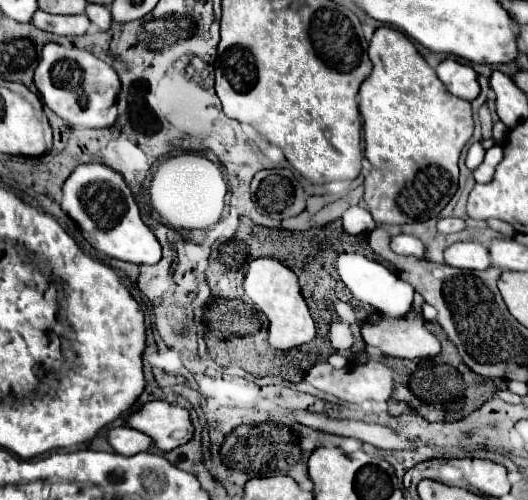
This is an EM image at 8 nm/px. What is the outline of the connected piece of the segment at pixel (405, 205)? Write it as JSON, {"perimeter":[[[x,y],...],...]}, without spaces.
{"perimeter":[[[378,27],[370,41],[368,55],[374,63],[374,69],[360,87],[366,159],[372,163],[372,169],[364,181],[366,207],[372,213],[376,225],[402,225],[432,219],[444,209],[458,187],[458,157],[474,129],[470,103],[452,97],[444,89],[436,77],[436,71],[420,57],[414,43],[398,29]]]}

